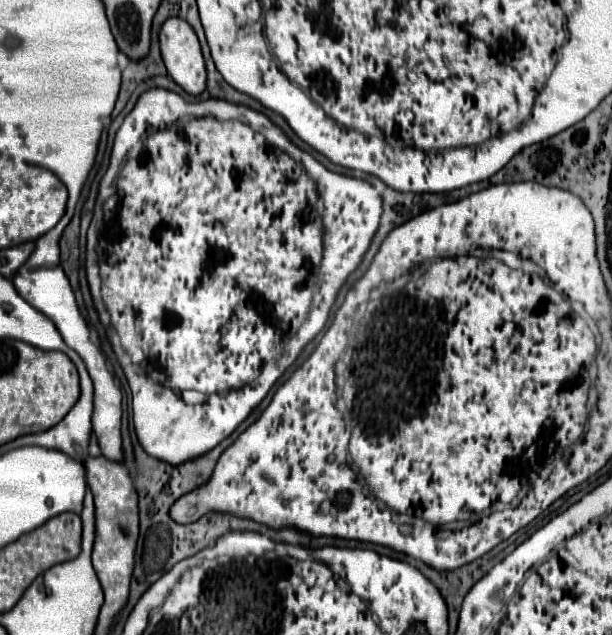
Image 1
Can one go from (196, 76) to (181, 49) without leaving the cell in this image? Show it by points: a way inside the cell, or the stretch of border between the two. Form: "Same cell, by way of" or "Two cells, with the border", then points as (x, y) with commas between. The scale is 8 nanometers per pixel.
Same cell, by way of (191, 76)

